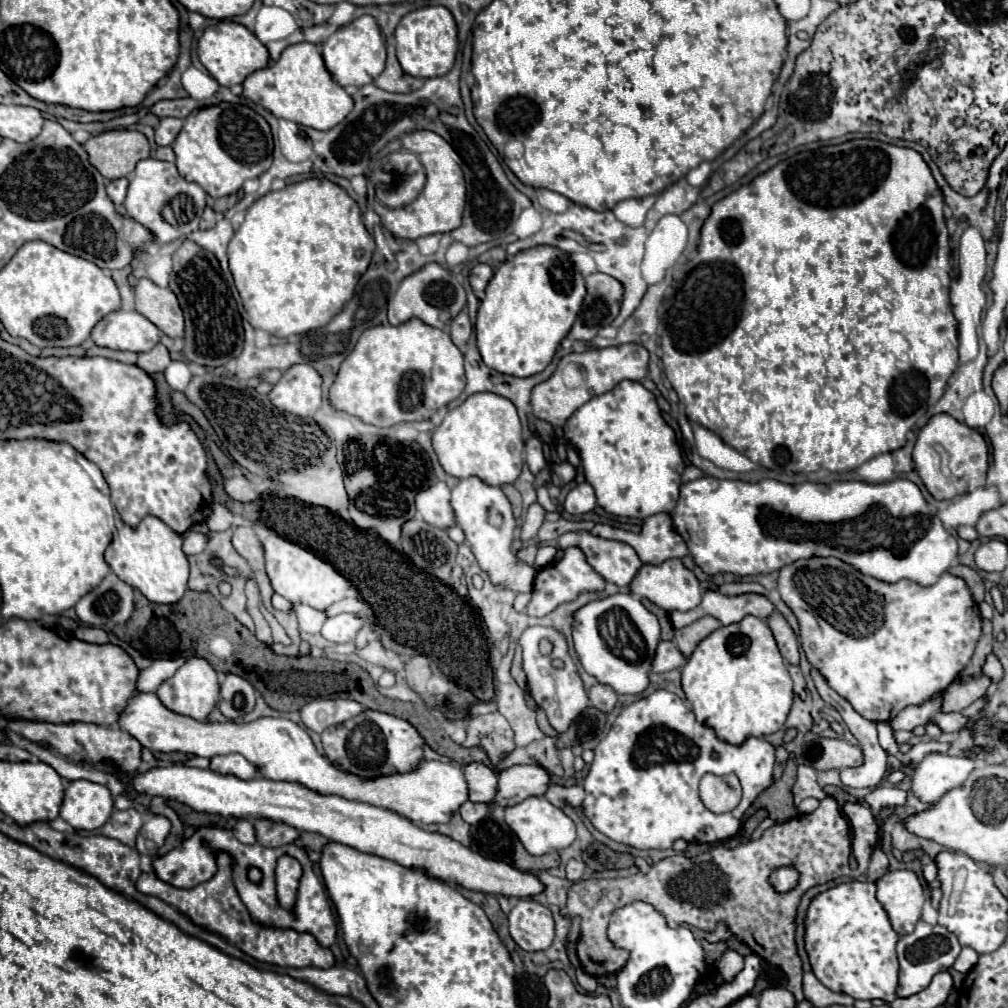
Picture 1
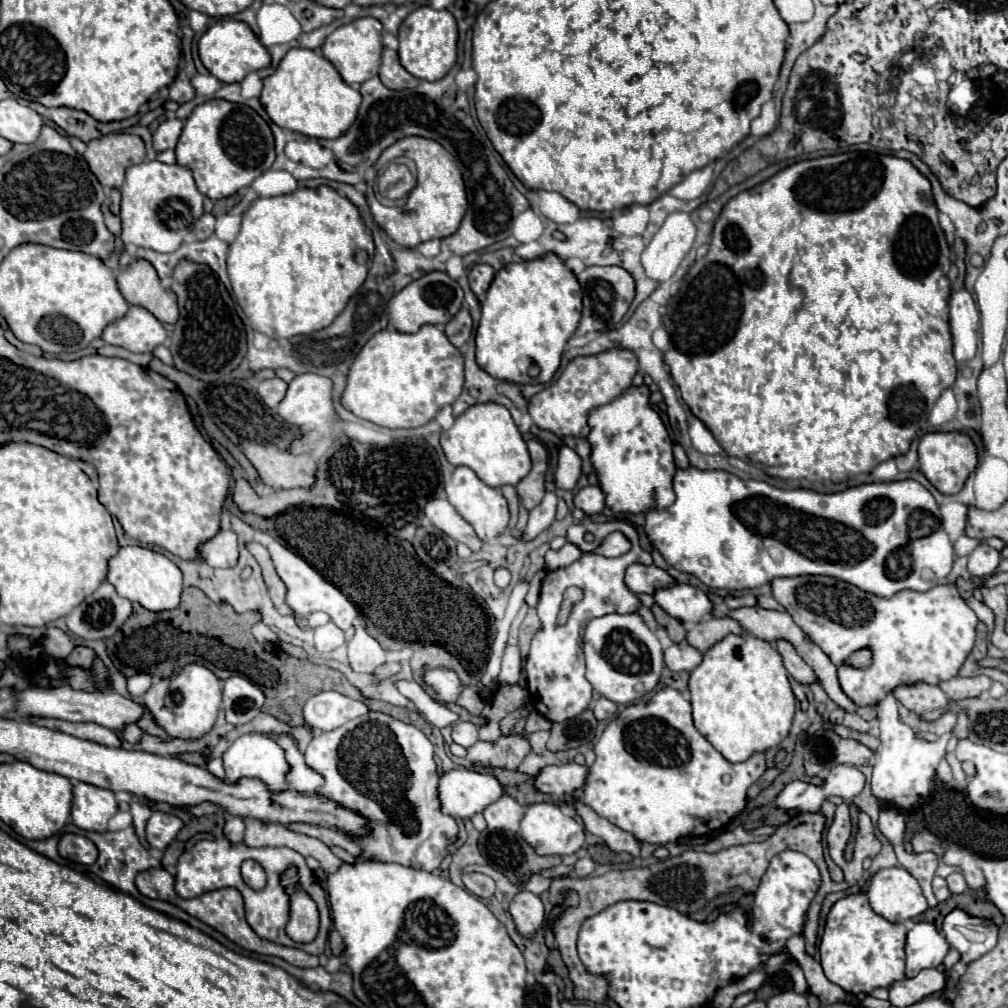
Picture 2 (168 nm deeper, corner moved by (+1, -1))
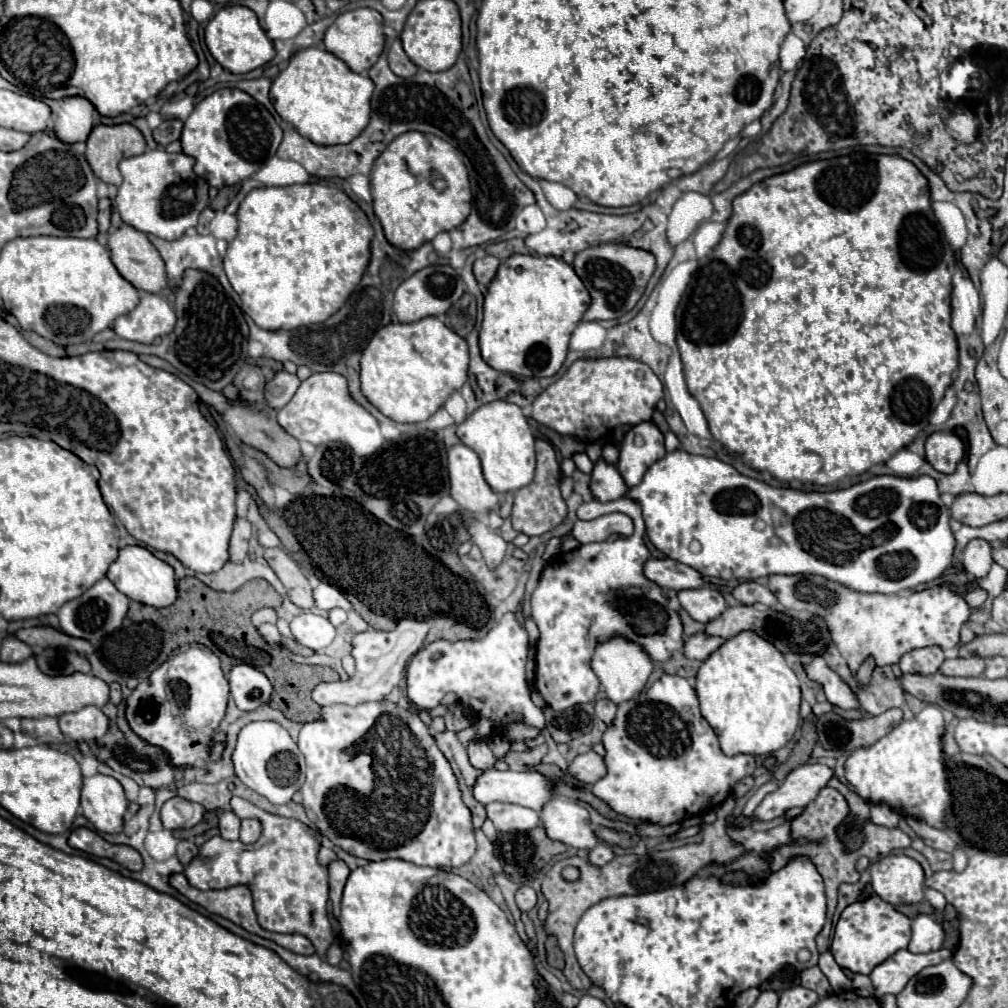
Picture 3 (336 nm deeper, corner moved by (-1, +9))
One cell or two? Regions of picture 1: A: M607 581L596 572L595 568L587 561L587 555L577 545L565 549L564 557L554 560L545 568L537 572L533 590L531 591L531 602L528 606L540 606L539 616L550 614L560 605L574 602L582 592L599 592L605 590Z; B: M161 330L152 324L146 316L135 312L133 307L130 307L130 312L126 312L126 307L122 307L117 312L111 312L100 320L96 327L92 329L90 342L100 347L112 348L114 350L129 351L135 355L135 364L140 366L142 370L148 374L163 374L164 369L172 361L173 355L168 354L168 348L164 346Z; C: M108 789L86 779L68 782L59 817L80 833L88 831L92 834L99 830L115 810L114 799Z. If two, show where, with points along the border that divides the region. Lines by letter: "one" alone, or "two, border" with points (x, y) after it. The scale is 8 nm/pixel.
A: one
B: two, border (162, 341), (156, 343), (148, 351), (134, 354)
C: one

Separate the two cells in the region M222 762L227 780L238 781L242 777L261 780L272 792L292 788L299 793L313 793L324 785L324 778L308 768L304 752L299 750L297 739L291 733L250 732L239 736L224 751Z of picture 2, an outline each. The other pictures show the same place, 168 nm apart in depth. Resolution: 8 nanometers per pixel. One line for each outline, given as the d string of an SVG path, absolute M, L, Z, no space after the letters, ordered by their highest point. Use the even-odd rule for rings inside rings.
M250 732L239 736L230 747L224 751L222 762L227 780L238 781L242 777L261 780L272 789L272 792L282 792L291 788L290 782L286 781L286 772L290 766L287 765L283 749L273 738L266 737L262 732Z
M266 732L266 737L271 737L275 742L278 742L279 747L283 749L287 765L290 766L286 772L286 781L290 782L291 788L299 793L313 793L324 785L324 778L314 769L308 768L307 763L304 761L304 752L299 750L297 739L291 733L272 733Z

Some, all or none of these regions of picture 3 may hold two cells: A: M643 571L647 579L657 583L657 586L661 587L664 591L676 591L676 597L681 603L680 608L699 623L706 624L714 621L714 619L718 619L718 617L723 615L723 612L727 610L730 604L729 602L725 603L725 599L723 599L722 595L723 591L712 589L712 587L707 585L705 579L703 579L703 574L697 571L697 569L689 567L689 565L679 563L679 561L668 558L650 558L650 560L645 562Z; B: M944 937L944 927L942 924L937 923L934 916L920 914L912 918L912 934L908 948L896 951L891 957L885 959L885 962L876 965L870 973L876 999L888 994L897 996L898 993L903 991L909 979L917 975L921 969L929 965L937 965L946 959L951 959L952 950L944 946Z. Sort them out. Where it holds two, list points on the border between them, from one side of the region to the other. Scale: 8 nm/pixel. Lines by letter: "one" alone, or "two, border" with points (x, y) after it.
A: two, border (707, 585), (686, 588), (677, 592)
B: two, border (943, 946), (927, 952), (913, 952), (908, 947)

